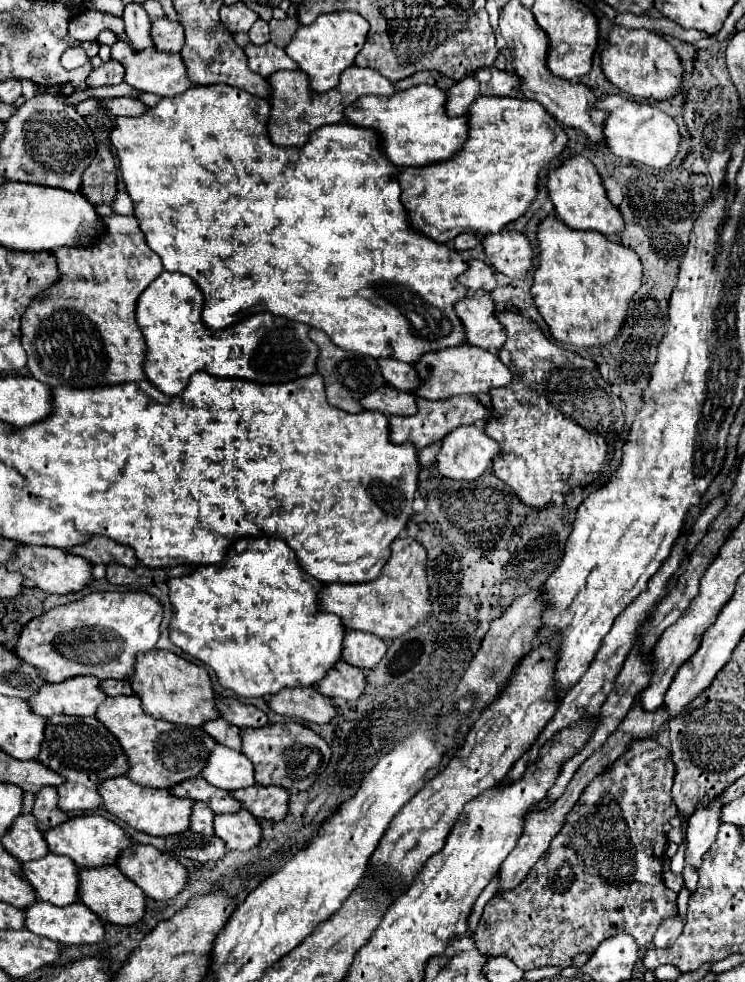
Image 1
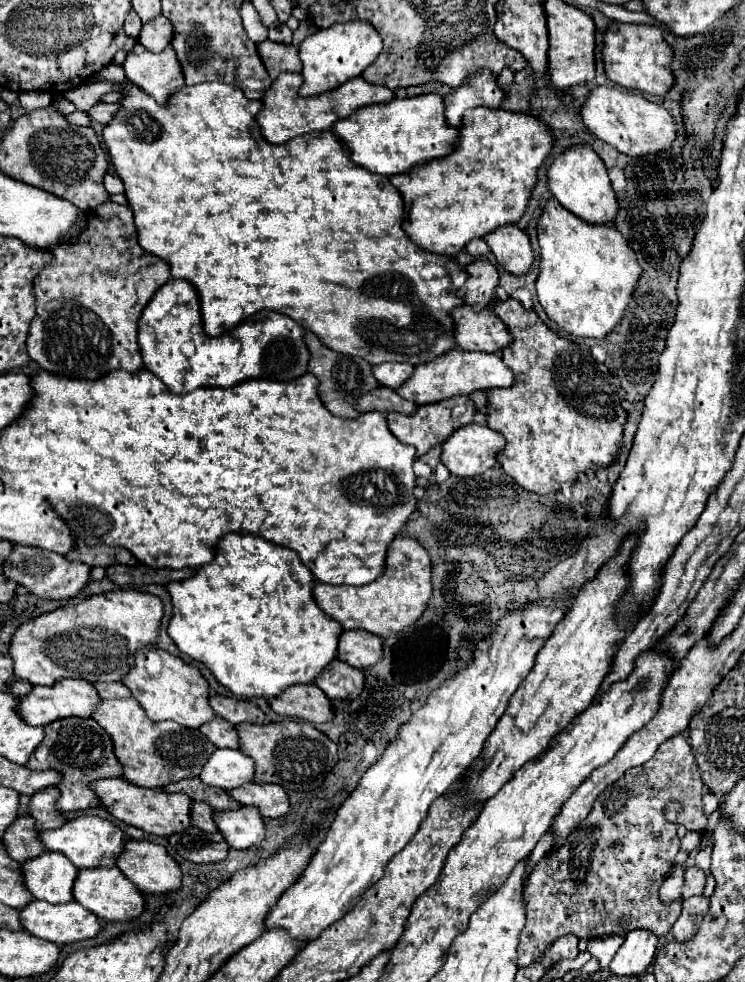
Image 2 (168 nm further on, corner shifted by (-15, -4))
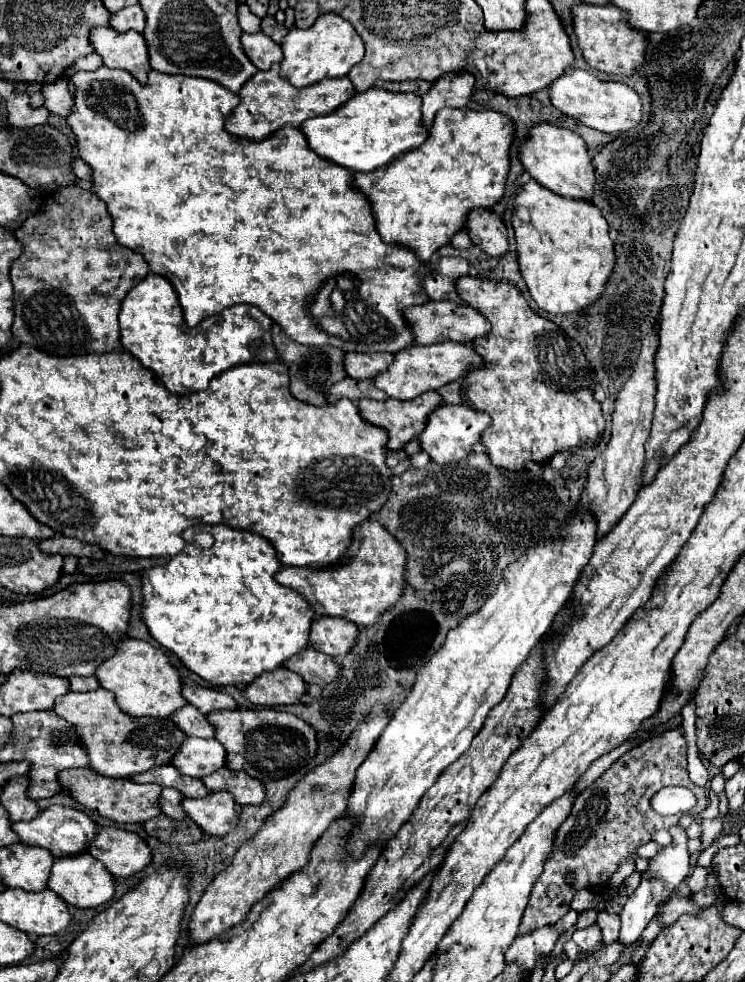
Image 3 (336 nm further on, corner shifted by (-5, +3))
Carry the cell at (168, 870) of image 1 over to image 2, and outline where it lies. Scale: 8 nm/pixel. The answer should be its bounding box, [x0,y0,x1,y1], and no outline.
[116,840,182,894]

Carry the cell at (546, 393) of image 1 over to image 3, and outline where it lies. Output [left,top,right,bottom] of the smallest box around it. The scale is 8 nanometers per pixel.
[456,275,604,471]

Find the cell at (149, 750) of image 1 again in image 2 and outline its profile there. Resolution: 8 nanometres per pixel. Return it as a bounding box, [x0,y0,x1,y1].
[92,696,216,788]

